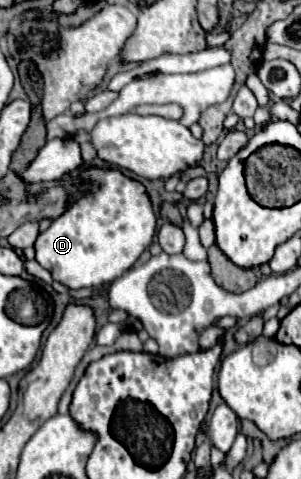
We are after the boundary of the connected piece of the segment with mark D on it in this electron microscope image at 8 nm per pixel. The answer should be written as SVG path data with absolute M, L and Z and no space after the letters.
M86 169L82 179L98 181L100 189L96 193L72 199L68 203L68 211L62 217L58 217L36 239L36 259L38 259L38 263L44 269L48 269L56 281L64 283L70 289L94 287L94 285L100 285L100 283L110 283L112 279L120 277L148 249L148 245L152 243L152 237L156 233L156 215L154 215L152 205L146 197L146 191L140 183L126 179L120 171L114 171L114 169Z

